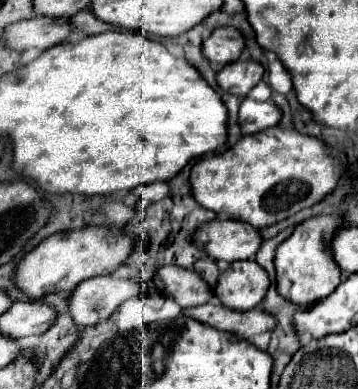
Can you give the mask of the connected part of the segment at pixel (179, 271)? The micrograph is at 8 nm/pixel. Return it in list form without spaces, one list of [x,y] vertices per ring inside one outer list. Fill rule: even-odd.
[[[168,265],[168,267],[162,267],[156,271],[156,279],[162,279],[168,295],[182,309],[204,305],[204,303],[208,303],[210,297],[214,297],[212,287],[196,271]]]

